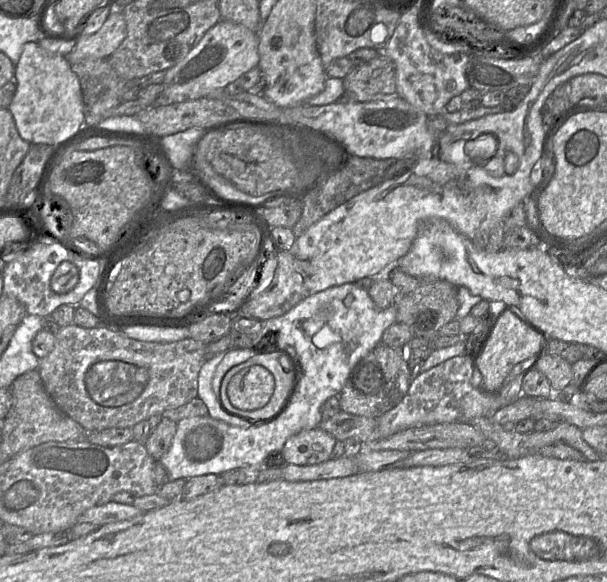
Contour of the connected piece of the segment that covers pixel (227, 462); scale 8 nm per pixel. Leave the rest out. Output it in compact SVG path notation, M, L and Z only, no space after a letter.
M345 283L309 295L284 315L263 321L268 330L274 332L277 346L291 353L301 368L299 385L290 405L278 419L250 428L229 425L209 415L180 420L170 448L159 460L166 468L169 480L205 474L222 475L229 470L249 465L261 468L270 453L281 452L288 438L301 431L319 427L322 421L321 405L329 398L339 396L354 366L381 342L383 332L396 322L396 306L393 304L379 309L367 291L354 283Z

